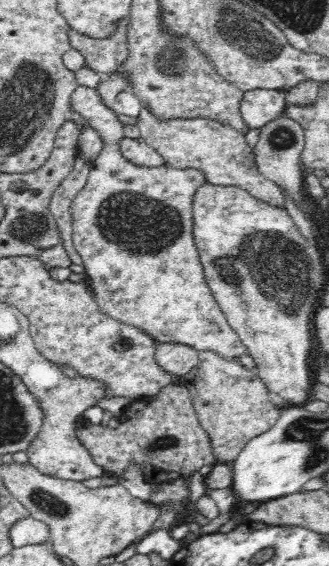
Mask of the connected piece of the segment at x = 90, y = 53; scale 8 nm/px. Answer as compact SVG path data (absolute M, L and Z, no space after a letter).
M131 16L118 18L113 30L101 38L94 38L74 28L69 28L69 44L71 49L79 51L86 62L85 67L101 77L116 74L127 62L128 43L126 29L130 25Z

